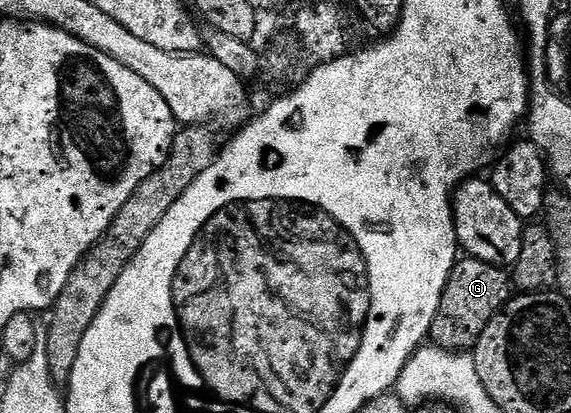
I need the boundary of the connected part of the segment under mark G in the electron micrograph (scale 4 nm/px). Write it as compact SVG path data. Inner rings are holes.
M469 256L455 262L450 273L450 282L440 300L440 308L436 312L436 320L430 329L429 341L441 350L466 352L478 343L478 337L488 328L492 316L496 316L512 297L511 275L503 267L493 266Z

